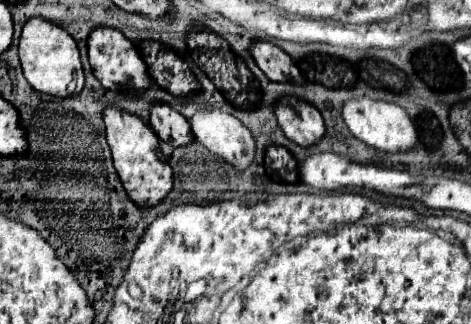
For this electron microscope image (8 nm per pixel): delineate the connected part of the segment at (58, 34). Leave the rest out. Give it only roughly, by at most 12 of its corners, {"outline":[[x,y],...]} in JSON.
{"outline":[[40,16],[18,54],[38,92],[68,96],[84,74],[76,40]]}

